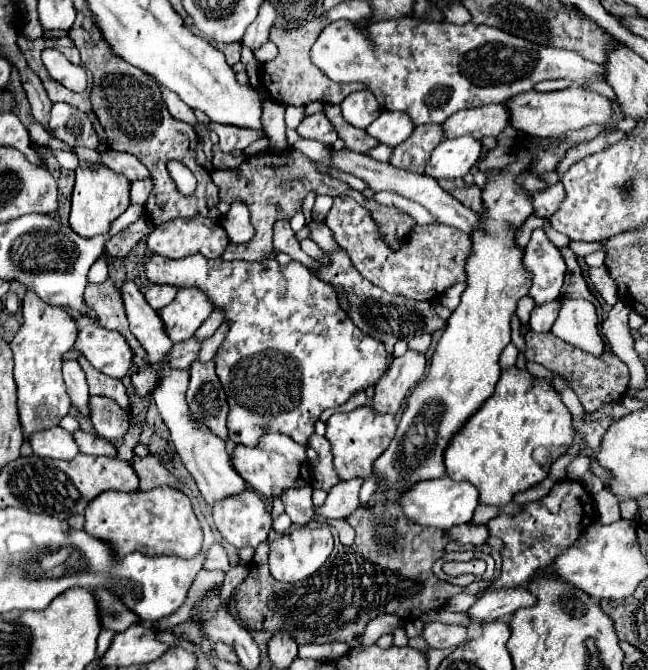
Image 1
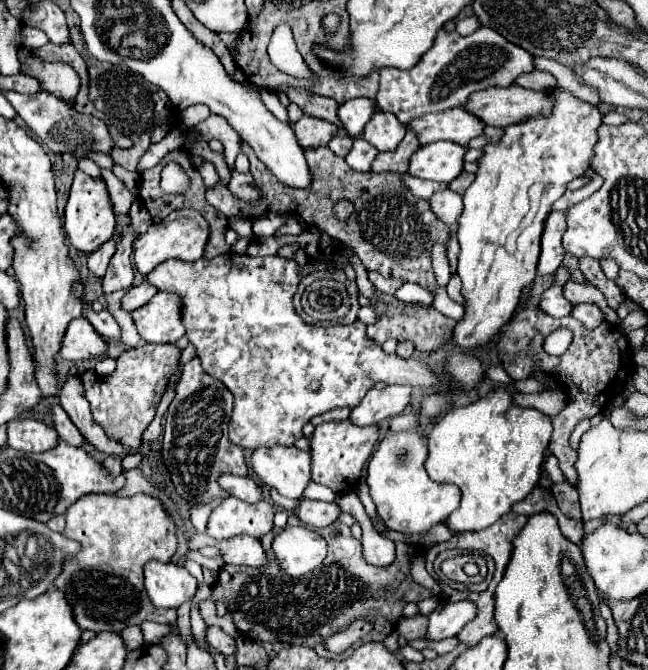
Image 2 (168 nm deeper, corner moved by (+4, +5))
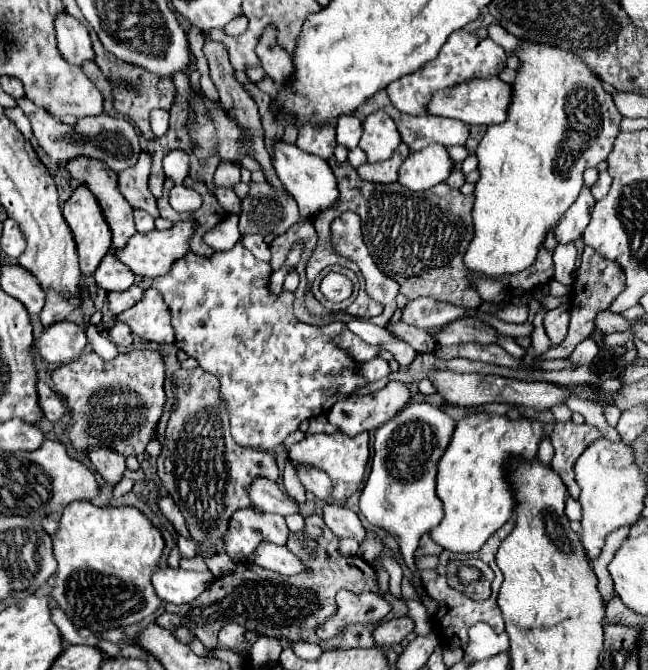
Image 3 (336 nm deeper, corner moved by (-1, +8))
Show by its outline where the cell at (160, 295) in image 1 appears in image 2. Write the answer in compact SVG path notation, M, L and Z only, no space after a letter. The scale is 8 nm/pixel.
M148 282L138 284L138 286L132 286L132 288L122 296L122 300L120 300L120 302L122 302L122 308L128 310L128 312L132 312L132 310L144 306L156 292L158 292L156 286L152 286L152 284L148 284Z

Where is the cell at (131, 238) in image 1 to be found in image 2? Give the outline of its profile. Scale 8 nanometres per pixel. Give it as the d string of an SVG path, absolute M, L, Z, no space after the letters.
M114 236L112 240L108 240L106 244L102 244L96 252L92 252L92 254L88 256L88 268L90 268L90 272L92 272L94 276L102 278L102 276L106 274L108 262L110 262L110 258L112 258L114 252L116 252L116 240L118 240L118 236Z

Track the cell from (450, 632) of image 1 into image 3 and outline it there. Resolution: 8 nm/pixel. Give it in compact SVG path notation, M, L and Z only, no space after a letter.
M399 617L399 619L393 619L393 621L387 621L387 623L381 623L375 631L373 631L373 637L377 641L379 647L383 645L393 645L393 643L401 643L411 631L415 629L415 623L411 617Z

